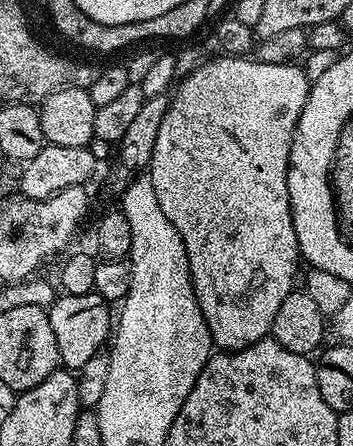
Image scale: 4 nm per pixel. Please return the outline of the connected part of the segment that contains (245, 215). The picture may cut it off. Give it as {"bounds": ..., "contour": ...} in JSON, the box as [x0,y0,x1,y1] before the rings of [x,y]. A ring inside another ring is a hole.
{"bounds":[146,56,310,352],"contour":[[[219,56],[213,62],[204,62],[193,74],[179,79],[174,93],[171,95],[166,116],[162,116],[162,125],[158,127],[158,140],[154,140],[152,160],[146,167],[146,177],[154,184],[154,196],[158,196],[158,205],[162,213],[178,228],[182,236],[182,244],[186,244],[186,256],[190,264],[192,287],[198,300],[198,308],[202,308],[202,316],[210,328],[213,343],[221,351],[231,352],[252,346],[258,340],[269,337],[274,316],[281,306],[282,300],[297,285],[296,262],[301,261],[298,248],[298,236],[294,232],[294,220],[290,208],[290,192],[288,191],[288,161],[290,160],[290,144],[294,136],[294,128],[298,124],[298,116],[302,116],[302,108],[306,108],[310,78],[307,78],[293,64],[266,64],[248,56]]]}

